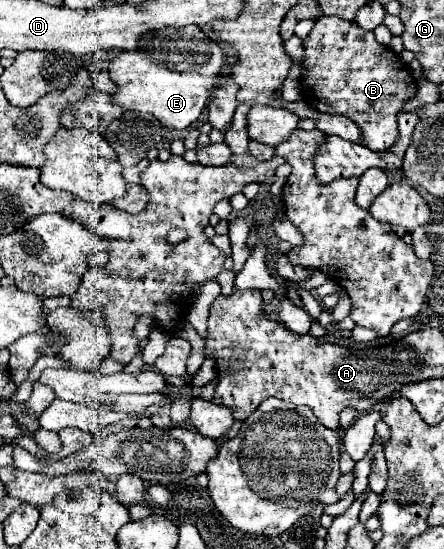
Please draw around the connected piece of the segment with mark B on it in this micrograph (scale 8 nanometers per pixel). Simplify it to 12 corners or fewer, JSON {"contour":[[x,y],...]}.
{"contour":[[318,18],[300,86],[372,152],[398,136],[418,90],[372,32]]}

